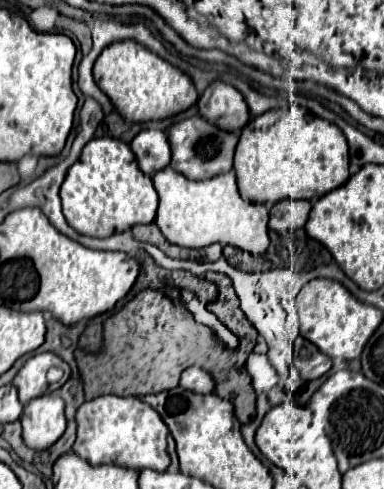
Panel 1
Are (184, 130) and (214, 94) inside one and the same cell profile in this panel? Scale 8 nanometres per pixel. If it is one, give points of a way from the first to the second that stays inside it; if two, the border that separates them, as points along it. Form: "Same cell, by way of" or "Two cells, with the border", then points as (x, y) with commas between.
Two cells, with the border (198, 114), (204, 116), (204, 118), (211, 121), (211, 123), (217, 124), (217, 127), (226, 128), (227, 131), (234, 131), (238, 133)

